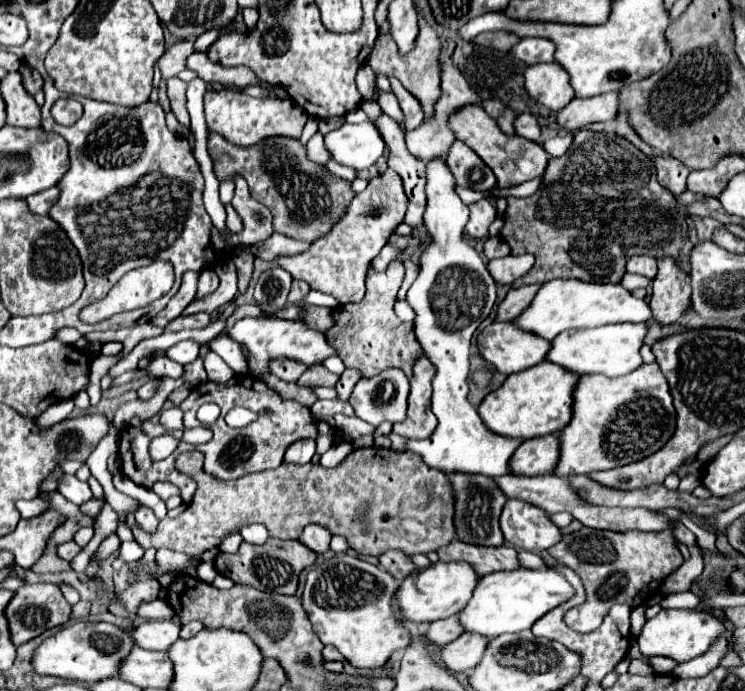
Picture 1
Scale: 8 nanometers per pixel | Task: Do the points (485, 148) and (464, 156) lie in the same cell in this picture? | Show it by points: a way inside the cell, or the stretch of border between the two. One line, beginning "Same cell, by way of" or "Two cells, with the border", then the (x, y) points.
Two cells, with the border (457, 140), (463, 141), (468, 145), (492, 169), (496, 176), (497, 187)

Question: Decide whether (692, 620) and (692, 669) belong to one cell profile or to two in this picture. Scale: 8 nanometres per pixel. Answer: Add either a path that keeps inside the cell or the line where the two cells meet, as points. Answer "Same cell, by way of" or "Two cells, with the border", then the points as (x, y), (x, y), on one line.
Two cells, with the border (679, 664), (705, 655), (714, 646), (718, 637), (730, 631)

